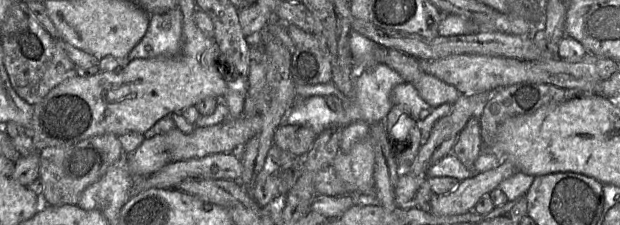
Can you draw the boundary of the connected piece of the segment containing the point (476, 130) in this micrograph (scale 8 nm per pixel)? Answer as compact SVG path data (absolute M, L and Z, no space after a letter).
M478 116L471 117L460 132L453 147L453 154L469 169L484 149L481 138L481 125Z

